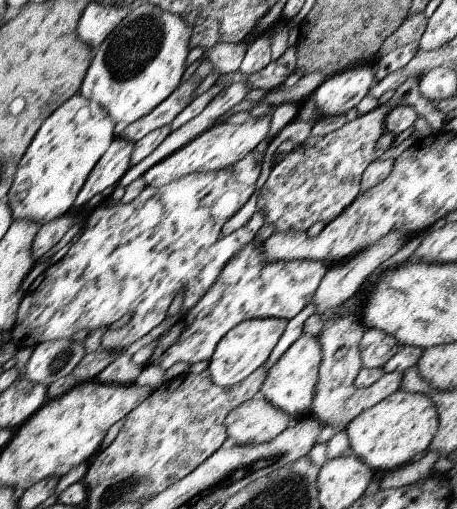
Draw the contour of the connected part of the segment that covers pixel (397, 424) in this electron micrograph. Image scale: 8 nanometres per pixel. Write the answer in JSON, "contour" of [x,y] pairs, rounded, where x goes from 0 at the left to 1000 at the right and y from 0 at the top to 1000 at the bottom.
{"contour":[[[873,764],[788,811],[755,843],[772,892],[818,927],[851,927],[899,910],[908,894],[939,882],[961,843],[958,807],[934,776]]]}

